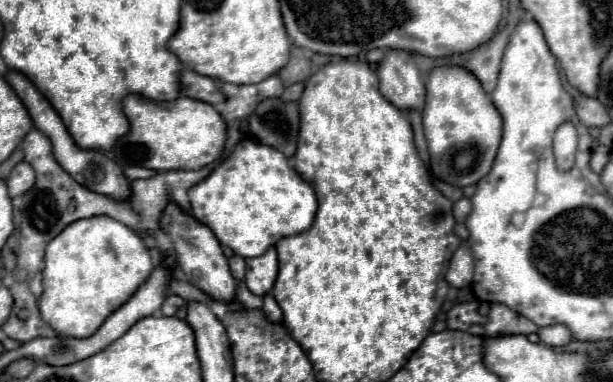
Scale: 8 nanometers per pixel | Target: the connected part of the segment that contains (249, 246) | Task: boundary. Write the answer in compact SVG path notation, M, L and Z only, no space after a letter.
M242 139L224 163L220 163L202 183L194 185L188 191L188 197L194 217L216 235L220 245L230 247L236 255L244 259L266 253L266 249L270 249L270 245L276 245L282 237L308 231L318 207L314 189L290 167L288 157L274 147L256 143L252 139Z

